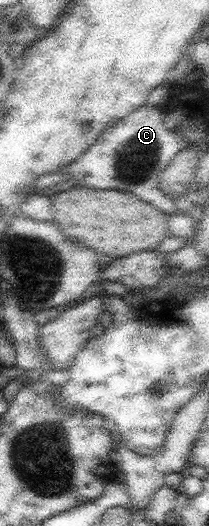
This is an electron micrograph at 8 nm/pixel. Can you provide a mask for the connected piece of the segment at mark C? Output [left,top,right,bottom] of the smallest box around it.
[57,105,187,215]

